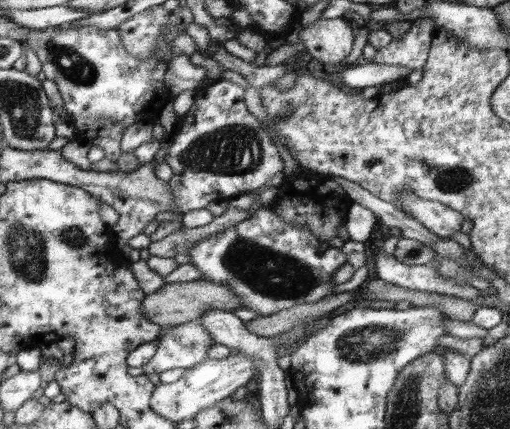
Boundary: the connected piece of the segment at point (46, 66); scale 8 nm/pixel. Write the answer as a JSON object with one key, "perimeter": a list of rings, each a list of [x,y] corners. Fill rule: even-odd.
{"perimeter":[[[91,25],[85,28],[69,26],[62,30],[30,29],[28,38],[19,40],[21,47],[26,46],[37,54],[45,78],[59,87],[63,97],[64,109],[75,125],[75,129],[85,136],[85,143],[100,146],[105,158],[117,162],[121,156],[121,136],[123,134],[99,134],[103,126],[119,124],[125,116],[125,128],[137,122],[153,119],[169,94],[164,84],[165,72],[169,64],[159,59],[155,53],[149,59],[137,61],[131,57],[121,43],[120,32],[116,28],[101,30]],[[153,88],[158,102],[153,104]],[[154,106],[154,111],[151,109]]]}

